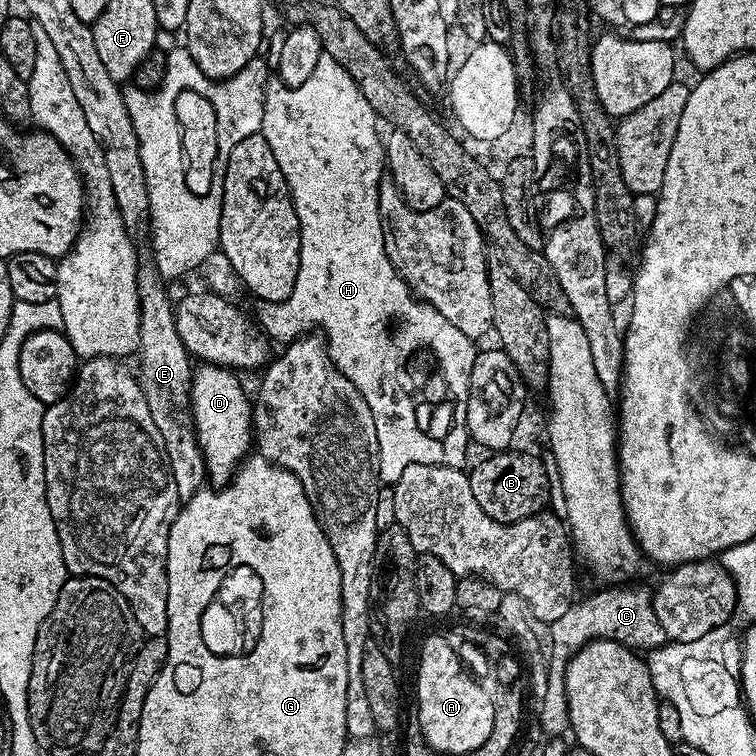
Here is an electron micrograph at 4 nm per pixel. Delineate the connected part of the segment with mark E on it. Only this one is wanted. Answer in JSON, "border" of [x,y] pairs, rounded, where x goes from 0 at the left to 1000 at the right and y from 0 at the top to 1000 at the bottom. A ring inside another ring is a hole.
{"border":[[[205,357],[184,361],[185,454],[183,472],[185,471],[185,492],[183,491],[183,501],[185,515],[189,516],[198,540],[198,553],[202,554],[204,563],[209,563],[209,569],[217,575],[217,601],[222,606],[228,631],[235,643],[235,653],[239,659],[254,659],[261,655],[258,651],[269,643],[270,630],[272,631],[270,598],[265,594],[265,586],[258,573],[238,558],[231,542],[228,541],[228,529],[238,529],[242,524],[245,528],[253,520],[257,481],[241,458],[241,447],[235,447],[230,402],[229,398],[222,398],[222,386],[217,382],[216,374],[218,376],[218,372]]]}

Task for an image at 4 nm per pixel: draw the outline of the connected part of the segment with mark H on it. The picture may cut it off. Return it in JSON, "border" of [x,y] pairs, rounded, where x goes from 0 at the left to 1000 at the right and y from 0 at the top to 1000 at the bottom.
{"border":[[[425,71],[421,77],[421,87],[415,87],[415,98],[410,98],[410,103],[405,103],[405,108],[399,108],[399,114],[393,116],[381,116],[369,103],[356,104],[354,112],[349,116],[347,179],[352,183],[357,198],[362,198],[362,204],[368,209],[368,220],[378,235],[381,255],[386,259],[386,271],[389,271],[394,283],[394,294],[397,295],[397,356],[384,394],[366,402],[345,406],[341,429],[356,451],[372,450],[372,456],[376,458],[414,437],[422,437],[431,446],[434,471],[442,479],[446,489],[475,519],[492,519],[492,529],[497,529],[497,534],[503,534],[503,529],[508,529],[508,524],[513,524],[513,513],[497,513],[497,508],[511,500],[508,481],[503,481],[503,471],[508,471],[508,460],[503,460],[503,455],[497,455],[497,439],[508,439],[508,434],[497,434],[497,423],[503,423],[503,418],[513,418],[513,407],[519,407],[519,402],[529,402],[529,397],[541,397],[546,388],[534,374],[532,366],[520,357],[516,341],[508,329],[508,311],[503,298],[503,241],[511,228],[511,213],[505,175],[503,180],[497,164],[500,165],[497,147],[489,140],[489,135],[484,135],[484,130],[479,130],[479,119],[474,119],[468,103],[463,103],[460,94],[452,87],[447,87],[447,82],[442,82],[442,77]]]}

